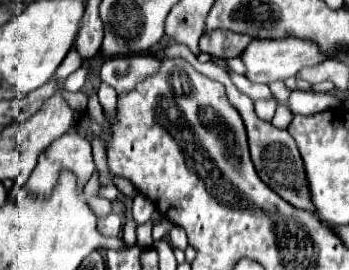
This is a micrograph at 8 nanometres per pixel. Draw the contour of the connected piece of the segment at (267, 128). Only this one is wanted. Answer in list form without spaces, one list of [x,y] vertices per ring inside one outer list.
[[[196,59],[196,61],[194,61],[194,67],[196,67],[200,73],[204,73],[206,77],[224,83],[230,103],[238,109],[238,113],[240,113],[242,119],[244,119],[244,125],[246,125],[246,131],[248,131],[248,143],[250,143],[252,163],[254,163],[260,179],[262,179],[272,191],[276,191],[284,201],[288,201],[290,205],[300,207],[300,209],[314,211],[314,207],[312,207],[312,203],[310,203],[310,197],[308,197],[308,183],[306,183],[306,175],[304,175],[304,165],[302,165],[300,153],[298,153],[298,149],[296,149],[296,143],[294,143],[294,139],[288,135],[288,131],[276,129],[272,123],[262,121],[262,119],[254,113],[254,103],[252,103],[252,99],[250,99],[248,95],[240,93],[240,91],[234,87],[234,83],[230,81],[230,77],[226,75],[226,71],[224,71],[220,65],[216,65],[216,63],[200,63],[200,61]]]

